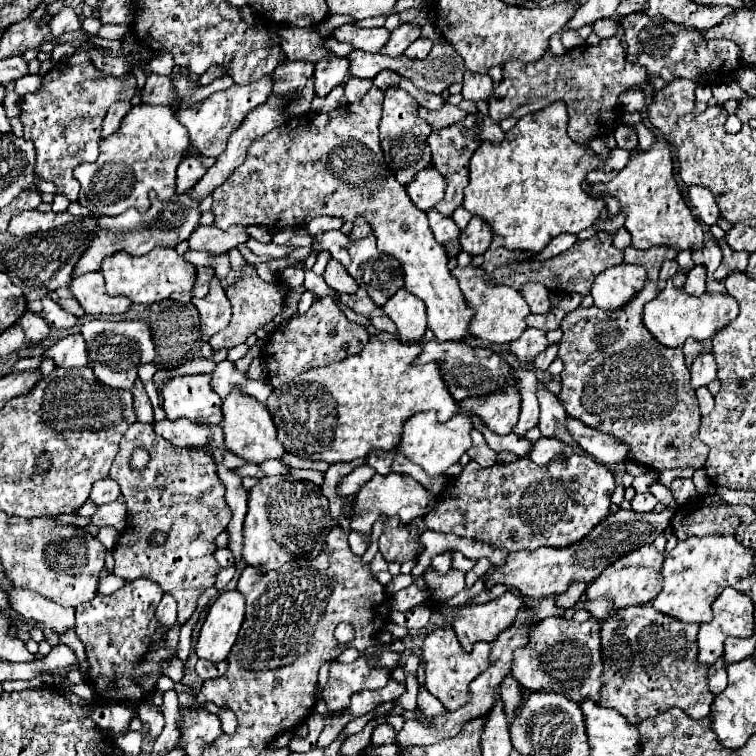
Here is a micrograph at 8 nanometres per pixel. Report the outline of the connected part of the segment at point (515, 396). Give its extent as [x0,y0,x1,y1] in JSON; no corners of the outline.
[461,382,521,434]

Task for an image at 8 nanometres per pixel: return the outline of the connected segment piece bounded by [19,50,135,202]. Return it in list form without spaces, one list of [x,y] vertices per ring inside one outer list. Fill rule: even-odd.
[[[77,50],[69,60],[65,62],[57,62],[53,66],[53,70],[49,70],[43,76],[43,84],[41,90],[23,96],[23,104],[21,104],[21,122],[25,126],[25,136],[29,138],[37,150],[37,158],[35,158],[35,170],[37,176],[53,182],[59,194],[65,194],[69,200],[77,200],[79,194],[79,182],[73,176],[73,170],[77,164],[81,162],[95,162],[99,156],[99,142],[101,142],[101,126],[103,126],[103,118],[109,110],[109,106],[117,100],[131,100],[135,96],[135,78],[131,76],[127,82],[103,74],[99,72],[93,62],[89,60],[89,54],[85,50]]]

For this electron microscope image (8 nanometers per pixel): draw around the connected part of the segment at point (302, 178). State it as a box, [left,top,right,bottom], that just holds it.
[211,88,473,342]

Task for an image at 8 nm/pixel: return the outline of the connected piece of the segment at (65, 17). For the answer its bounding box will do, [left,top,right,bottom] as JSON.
[51,8,81,36]

